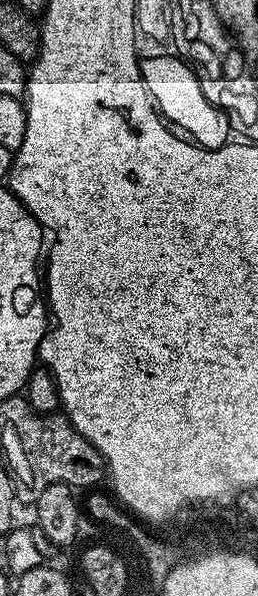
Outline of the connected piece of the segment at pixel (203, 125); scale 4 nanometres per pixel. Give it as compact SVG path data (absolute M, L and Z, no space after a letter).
M177 56L144 57L140 63L141 78L162 115L174 127L179 126L177 128L189 135L198 145L208 150L224 148L231 138L229 118L212 102L206 90L204 92L202 81L195 75L194 69Z

